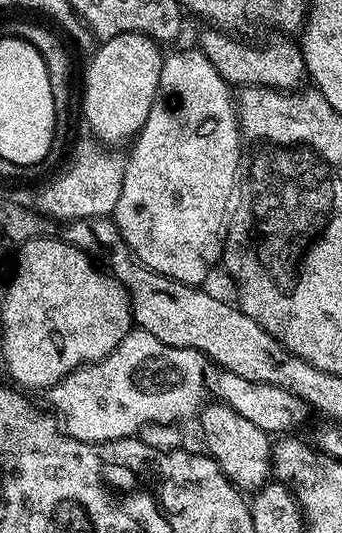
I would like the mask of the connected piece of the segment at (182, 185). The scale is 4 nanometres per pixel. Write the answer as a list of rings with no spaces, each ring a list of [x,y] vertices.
[[[178,50],[163,57],[158,95],[154,97],[148,120],[130,148],[130,159],[125,159],[122,172],[120,200],[116,200],[112,215],[112,221],[118,225],[118,234],[123,238],[119,239],[127,251],[148,269],[185,286],[201,287],[202,281],[213,272],[214,265],[219,265],[224,241],[224,215],[244,158],[231,83],[220,76],[205,50]]]

